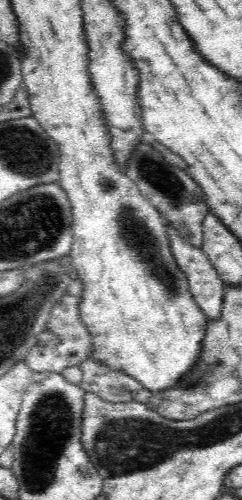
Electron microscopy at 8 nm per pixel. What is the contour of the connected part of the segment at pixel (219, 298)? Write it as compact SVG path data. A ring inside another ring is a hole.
M167 227L167 231L169 231L169 236L171 236L173 255L181 270L189 278L189 289L195 296L197 304L206 315L209 323L221 322L221 319L224 317L226 289L219 274L213 269L202 250L193 249L189 245L185 245L169 227Z

